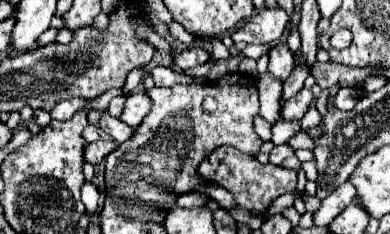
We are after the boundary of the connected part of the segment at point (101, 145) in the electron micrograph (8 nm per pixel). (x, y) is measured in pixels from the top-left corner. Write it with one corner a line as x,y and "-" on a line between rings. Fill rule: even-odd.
97,140
85,146
85,160
91,164
101,164
119,144
113,140

